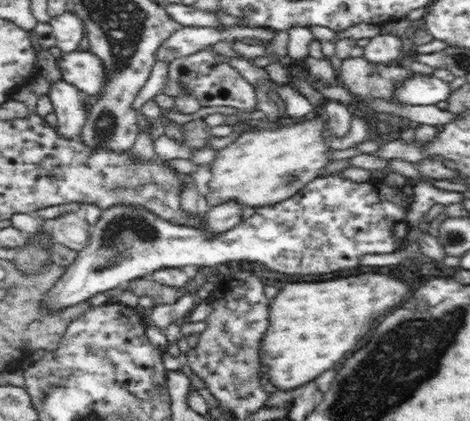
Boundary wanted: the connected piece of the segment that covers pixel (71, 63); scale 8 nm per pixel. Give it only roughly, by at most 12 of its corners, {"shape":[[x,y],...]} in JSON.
{"shape":[[86,51],[56,60],[62,80],[86,94],[106,86],[101,61]]}

